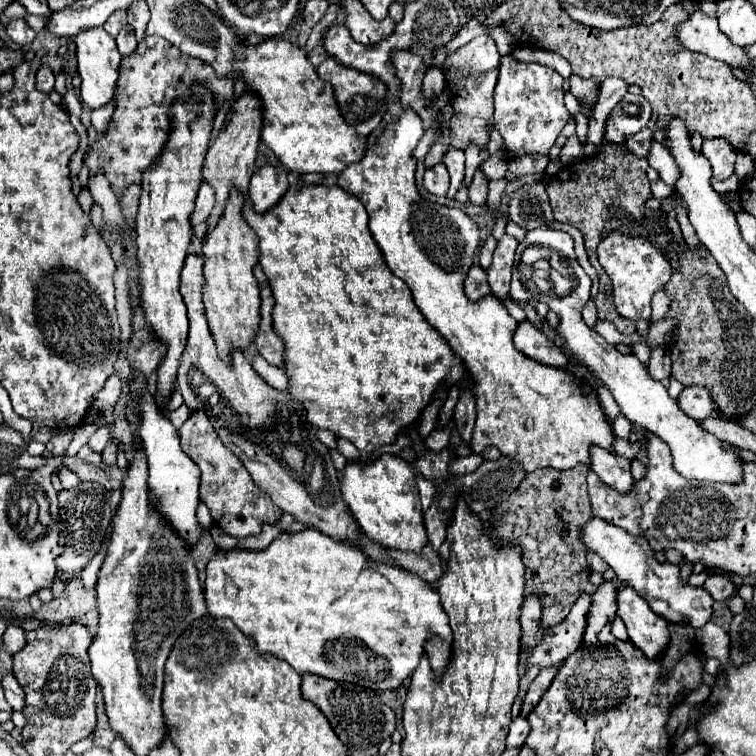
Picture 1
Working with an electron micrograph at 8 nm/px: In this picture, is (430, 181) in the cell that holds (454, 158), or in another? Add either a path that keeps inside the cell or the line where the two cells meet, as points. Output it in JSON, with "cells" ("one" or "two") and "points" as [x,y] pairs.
{"cells":"two","points":[[442,163],[447,167],[450,176],[450,188],[446,198]]}

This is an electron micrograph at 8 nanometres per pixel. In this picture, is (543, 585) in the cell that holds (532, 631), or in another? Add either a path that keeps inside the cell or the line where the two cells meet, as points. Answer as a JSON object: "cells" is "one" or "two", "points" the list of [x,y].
{"cells":"two","points":[[525,595],[539,594],[541,596],[543,603],[541,622],[543,626],[555,626],[555,624],[559,624],[564,619]]}

